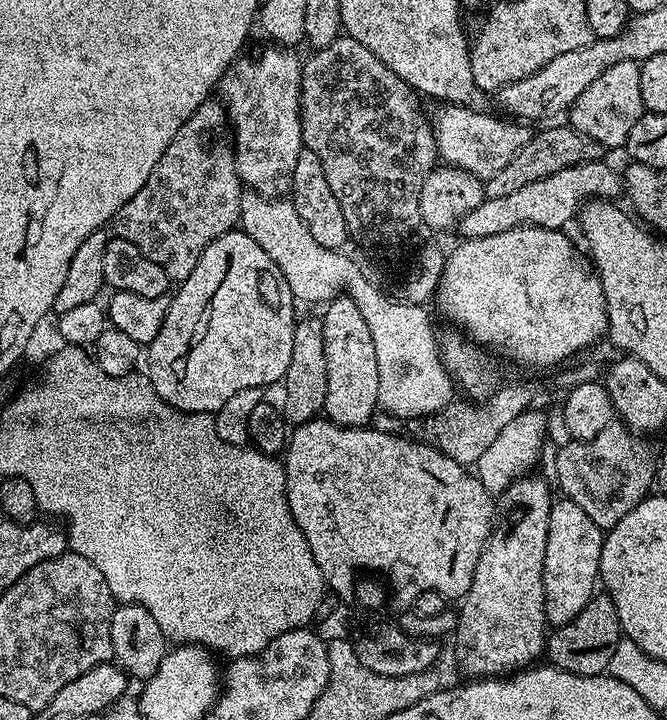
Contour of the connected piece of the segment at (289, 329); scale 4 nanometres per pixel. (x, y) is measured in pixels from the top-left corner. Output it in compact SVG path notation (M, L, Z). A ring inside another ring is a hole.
M233 230L214 238L214 242L210 242L210 246L206 246L206 250L202 250L202 258L198 258L198 266L194 266L194 270L190 270L190 278L179 281L177 288L180 289L177 290L176 297L173 295L169 299L168 313L162 322L162 330L158 330L158 338L154 338L154 342L147 345L146 348L146 364L148 360L146 375L148 381L154 386L158 398L162 398L170 406L177 408L179 412L215 414L222 406L226 406L226 402L230 402L230 398L234 398L234 394L238 394L238 390L263 389L264 384L279 385L283 381L286 366L290 366L290 353L294 351L294 330L298 319L297 305L294 303L292 291L282 270L278 270L274 258L270 258L270 254L266 254L266 250L262 250L262 246L258 246L258 242L254 242L254 238L250 238L243 230Z

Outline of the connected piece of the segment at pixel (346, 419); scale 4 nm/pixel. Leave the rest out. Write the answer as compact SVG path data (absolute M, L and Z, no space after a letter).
M338 295L327 301L324 310L327 384L323 415L344 428L363 428L378 412L378 358L374 338L370 338L370 326L366 326L366 318L362 318L351 297Z

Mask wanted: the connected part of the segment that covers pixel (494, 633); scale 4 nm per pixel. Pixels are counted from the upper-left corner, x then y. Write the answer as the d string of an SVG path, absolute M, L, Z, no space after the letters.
M537 474L515 480L498 500L498 523L494 535L484 545L470 582L470 590L459 601L456 640L456 664L468 678L500 678L535 665L546 652L546 625L544 613L544 559L546 538L550 530L550 510L554 495L548 484Z

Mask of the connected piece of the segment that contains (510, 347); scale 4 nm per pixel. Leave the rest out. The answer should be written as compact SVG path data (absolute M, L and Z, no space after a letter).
M524 224L520 228L502 230L502 234L490 234L488 238L474 238L473 240L460 242L460 245L453 252L449 251L447 253L444 262L444 273L440 275L440 285L434 297L434 305L436 304L437 308L435 308L435 311L437 313L440 311L452 324L460 323L465 328L463 331L473 341L483 345L485 349L493 350L492 348L496 348L500 352L505 352L510 359L517 360L520 364L529 364L532 368L548 368L547 370L552 370L565 362L571 361L572 359L570 358L575 352L580 352L583 348L590 347L600 335L603 337L607 333L608 318L600 277L590 271L588 264L586 266L578 257L572 256L576 252L576 248L572 245L571 238L563 236L564 234L563 231L555 228L535 228L532 224Z

